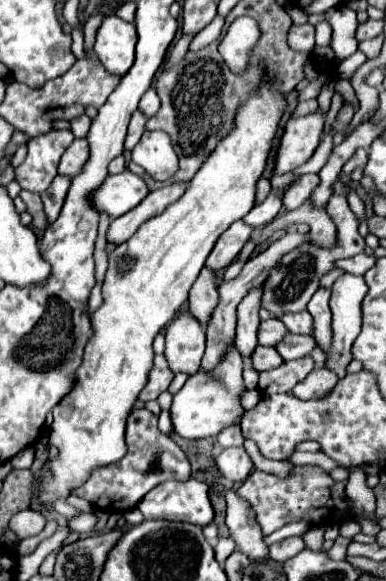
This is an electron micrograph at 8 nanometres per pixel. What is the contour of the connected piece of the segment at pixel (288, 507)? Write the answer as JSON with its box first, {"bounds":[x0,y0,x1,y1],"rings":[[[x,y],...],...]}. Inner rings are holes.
{"bounds":[236,465,351,535],"rings":[[[300,465],[294,467],[288,477],[276,477],[254,469],[236,493],[250,503],[262,533],[268,535],[294,521],[306,521],[310,527],[342,525],[342,519],[351,513],[350,501],[345,494],[346,484],[346,480],[334,481],[330,473],[318,465]]]}

